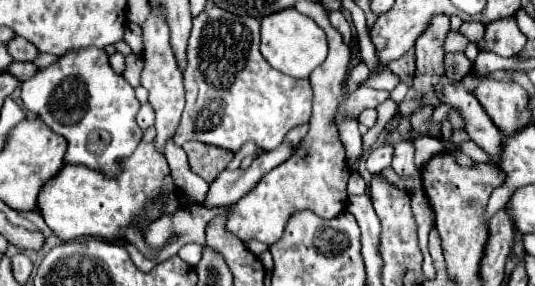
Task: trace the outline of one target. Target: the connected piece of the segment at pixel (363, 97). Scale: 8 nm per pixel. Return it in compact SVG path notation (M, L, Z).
M361 87L361 89L357 89L349 97L347 103L343 103L341 107L337 107L333 125L337 127L339 121L343 121L343 117L355 117L355 119L359 119L359 115L361 115L363 109L369 109L369 107L375 109L385 99L389 99L389 93L383 93L383 91L377 91L377 89L371 89L371 87Z

